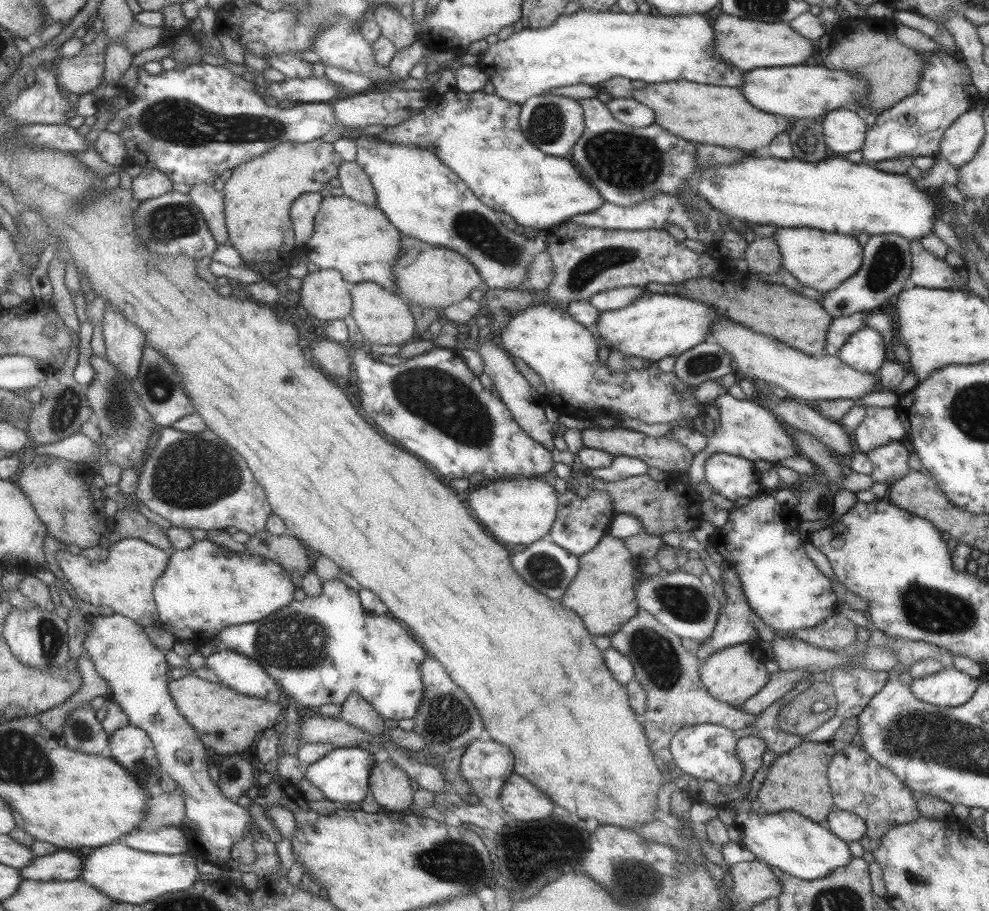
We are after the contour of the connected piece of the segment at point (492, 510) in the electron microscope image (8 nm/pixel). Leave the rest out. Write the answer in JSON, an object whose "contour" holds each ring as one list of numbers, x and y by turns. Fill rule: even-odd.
{"contour":[[515,476,482,482,479,488,469,492,467,504,487,532,513,546,531,544,548,534,556,517,557,499,558,493,553,489,550,478]]}

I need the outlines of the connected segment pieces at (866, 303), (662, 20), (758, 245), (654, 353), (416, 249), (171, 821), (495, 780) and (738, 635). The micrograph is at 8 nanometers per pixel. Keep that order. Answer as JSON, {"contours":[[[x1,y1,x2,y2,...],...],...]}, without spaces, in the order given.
{"contours":[[[883,234,869,236,869,240,862,247,861,266,844,280,837,288,829,292,819,292,814,288,802,286,798,292,811,300,818,302,832,318,851,316,857,312,865,313,877,311,891,296,896,296,903,288,903,283,911,272,911,254,909,254,909,240,897,234]],[[578,9,577,11,570,13,568,15,562,13,555,20,553,25,549,25,545,28,529,28,529,27,519,27,517,26,511,35,509,35,504,40,497,39,494,44,488,44,487,49,477,55,477,66,481,69,481,72,485,74,488,78,488,82,491,82,493,86,493,94,502,98,503,100,508,100,509,102,514,102,521,106,530,96,541,96,548,93,551,88,559,88,560,86,571,86,571,84,589,84,593,86,594,84,599,84,611,77,625,77,632,82,645,82,646,83,663,83,667,80,689,80,689,82,697,82,697,84,713,84,713,86,733,86,733,88,739,88,741,86,741,72,737,68,729,68,727,64,721,64,719,60,711,58,711,26,707,22,707,18,703,16,697,16,697,14,691,14,691,16,665,16,658,15,653,16,649,13,642,14,639,12,632,12,631,14,626,12,612,11,592,11]],[[773,236,770,238,755,238,743,250,740,259,747,263,750,272,761,272,761,274,767,276,774,275,782,266,781,253,779,253,779,247,773,241]],[[647,289,626,305,617,310,600,312,594,330,608,349,650,362,665,356,679,356,707,340,711,324,719,320,717,312,706,304,681,296,651,293]],[[401,235,401,252,392,264,392,281,392,292,405,303,412,302,421,309,433,309,440,316,445,307,467,298,471,290,483,285,477,269,459,253,421,243,404,235]],[[176,788,172,793,163,793,155,798,149,797,146,818,153,824,182,827,186,817,186,806,183,791]],[[484,736,473,740,465,748,460,758,460,773,468,784,471,794,477,796,479,800,484,798,499,799,501,785,513,773,513,763,513,755,506,746]],[[711,542,704,545,704,549,707,554,711,557,722,568,722,584,715,587,715,591,719,594,719,598,722,605,719,609,719,614,715,623,715,627,711,631,711,634,704,640,700,642,697,652,695,653,699,664,705,661,705,658,713,654,715,651,719,651,721,648,733,646,735,644,741,644,744,642,758,641,757,633,754,629,753,616,756,616,754,612,749,608,746,603,745,595,742,594,740,587,740,582,735,571,732,569,731,564,729,564,714,548]]]}

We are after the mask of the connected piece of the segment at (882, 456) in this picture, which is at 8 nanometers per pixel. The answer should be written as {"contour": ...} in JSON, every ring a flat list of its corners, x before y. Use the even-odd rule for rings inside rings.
{"contour":[[893,441,878,446,865,456,874,468,872,474,869,474,874,482,886,482,890,485,905,476,910,469,907,465,909,452,902,441]]}

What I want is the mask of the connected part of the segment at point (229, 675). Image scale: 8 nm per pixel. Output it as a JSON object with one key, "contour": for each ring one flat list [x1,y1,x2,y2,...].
{"contour":[[220,649,205,658,203,663,211,669,221,685,244,696,278,703,283,701,280,687,266,673,260,662,227,649]]}

